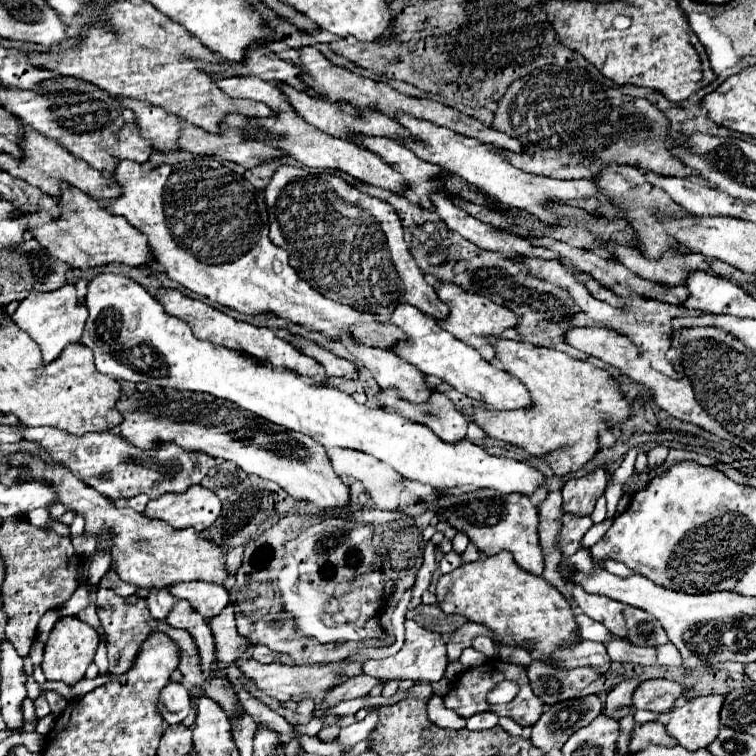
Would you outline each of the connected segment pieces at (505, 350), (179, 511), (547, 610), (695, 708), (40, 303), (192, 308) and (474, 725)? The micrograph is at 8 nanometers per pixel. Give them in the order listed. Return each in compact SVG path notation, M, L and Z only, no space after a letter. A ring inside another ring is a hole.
M491 337L495 359L503 371L517 377L531 393L531 407L497 411L487 407L473 409L471 417L489 437L519 445L531 455L551 455L549 465L557 475L565 475L583 467L599 449L597 423L619 423L629 417L629 399L621 393L611 373L597 369L589 361L573 359L563 351L537 347L525 341Z
M195 485L185 493L165 493L157 499L151 499L145 507L147 517L163 519L175 529L195 527L197 531L211 527L219 513L219 497L203 485Z
M499 551L471 563L463 563L455 571L437 581L437 605L445 613L465 615L473 623L491 627L505 645L535 641L531 647L535 659L545 659L553 649L571 645L571 631L577 631L573 609L565 597L541 575L521 569L509 551Z
M719 693L689 699L685 705L671 711L667 733L689 751L707 747L707 743L711 743L711 739L719 733L719 711L723 699L725 697Z
M67 283L55 291L45 291L45 293L37 293L31 291L17 307L17 311L13 313L13 321L31 335L33 341L39 343L41 351L43 351L43 361L49 363L51 359L59 357L59 353L63 351L63 347L67 347L69 343L75 343L81 339L83 335L83 327L87 321L87 305L85 299L81 299L77 295L77 289L73 283Z
M159 289L155 299L161 303L161 307L165 309L167 315L173 315L181 321L185 321L193 335L197 339L203 339L203 341L209 341L213 345L223 345L227 349L235 349L235 351L243 351L245 355L251 355L259 361L269 361L273 367L287 367L287 369L293 369L301 375L309 375L313 377L317 383L323 383L327 379L323 367L313 361L311 357L299 353L291 343L287 343L285 339L279 339L275 335L275 331L267 329L267 327L255 327L251 323L243 323L243 321L235 321L233 317L225 315L223 311L203 303L203 301L197 301L197 299L191 299L191 297L185 297L181 291L177 289Z
M479 713L467 719L467 729L471 731L481 731L481 729L491 729L495 727L499 721L499 717L495 713Z

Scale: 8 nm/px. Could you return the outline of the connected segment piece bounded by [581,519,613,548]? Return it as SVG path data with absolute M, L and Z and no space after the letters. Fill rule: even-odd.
M605 519L603 522L599 524L594 524L584 535L582 539L582 546L589 548L592 547L609 529L612 525L613 519Z

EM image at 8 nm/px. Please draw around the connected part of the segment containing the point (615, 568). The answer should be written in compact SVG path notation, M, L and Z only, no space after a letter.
M601 561L601 565L609 571L609 573L615 573L615 575L621 575L621 577L629 577L631 573L635 573L633 569L629 569L627 565L623 565L623 563L617 563L617 561Z

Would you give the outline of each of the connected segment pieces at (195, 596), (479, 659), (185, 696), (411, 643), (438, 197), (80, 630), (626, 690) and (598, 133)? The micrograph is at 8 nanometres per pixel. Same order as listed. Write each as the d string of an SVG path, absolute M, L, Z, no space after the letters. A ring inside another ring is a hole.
M189 581L177 583L169 589L177 599L187 599L195 611L199 611L205 619L219 615L223 607L229 603L229 591L223 585L205 583L205 581Z
M467 647L467 649L463 649L463 653L461 653L461 657L459 657L459 661L461 661L461 665L467 669L467 667L475 667L475 665L481 665L483 661L485 661L487 657L483 657L479 651L475 651L473 647Z
M169 683L161 691L159 711L169 725L181 723L191 711L191 697L189 691L181 683Z
M405 621L405 643L399 653L387 659L367 659L363 661L363 673L371 677L379 677L383 681L391 679L413 679L413 681L439 681L445 675L447 667L447 649L445 641L441 639L439 633L427 631L419 627L415 621Z
M431 193L429 195L433 201L433 207L439 215L439 219L455 233L459 233L461 237L469 239L471 243L475 243L481 249L487 251L501 251L507 255L507 259L511 259L511 255L519 255L519 257L543 257L543 259L559 259L559 255L555 255L553 251L545 249L545 247L533 247L527 239L517 237L509 231L491 227L489 223L483 223L471 215L467 215L463 209L455 207L443 193Z
M63 617L55 623L55 627L49 633L49 639L45 643L45 659L41 663L41 669L49 681L63 681L67 685L77 683L85 677L87 665L93 661L95 649L99 643L99 635L93 627L79 621L77 617Z
M627 677L623 679L619 685L615 685L609 693L607 693L607 701L605 701L605 715L613 715L613 717L623 717L627 715L627 709L631 705L631 695L637 689L639 677Z
M545 65L537 71L537 77L521 77L513 81L507 87L503 99L499 99L493 127L511 137L517 137L523 143L523 151L519 153L501 149L499 153L503 153L503 157L517 169L527 173L537 173L553 179L593 179L603 165L621 163L643 167L659 175L697 175L691 169L683 167L683 163L679 163L675 157L671 157L669 149L679 141L667 135L669 123L661 111L657 115L657 107L653 103L641 97L623 95L615 87L605 87L603 83L595 81L587 69L581 67L563 69L557 65ZM527 149L533 149L533 155L529 155Z

